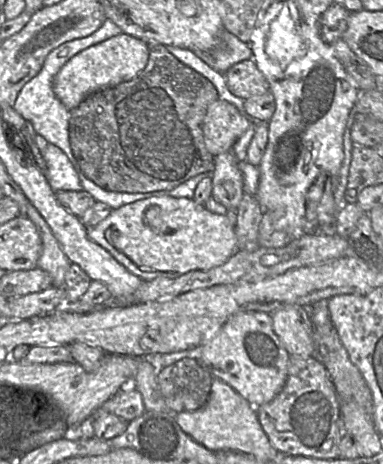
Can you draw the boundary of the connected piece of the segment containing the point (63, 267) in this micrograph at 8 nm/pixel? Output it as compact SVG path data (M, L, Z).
M28 199L26 205L21 205L20 214L26 216L34 223L42 241L42 252L37 266L49 273L53 286L64 287L65 274L71 262L62 251L50 227Z

